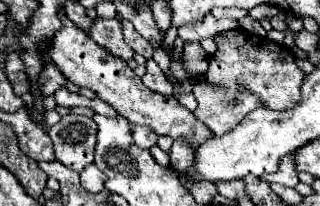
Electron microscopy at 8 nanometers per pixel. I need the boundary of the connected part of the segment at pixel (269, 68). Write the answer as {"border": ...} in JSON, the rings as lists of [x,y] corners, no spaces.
{"border":[[[240,29],[216,33],[212,39],[216,43],[216,53],[208,57],[210,67],[204,73],[204,83],[196,83],[192,93],[198,101],[194,111],[196,119],[206,123],[216,135],[224,135],[240,123],[240,119],[220,119],[220,105],[230,107],[230,111],[234,109],[244,117],[258,107],[292,109],[298,103],[304,71],[298,69],[288,47],[266,37],[240,33]]]}

